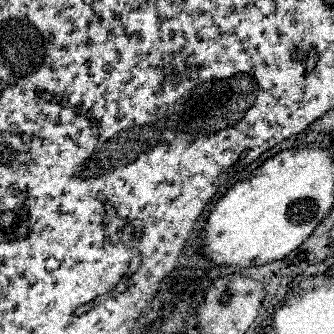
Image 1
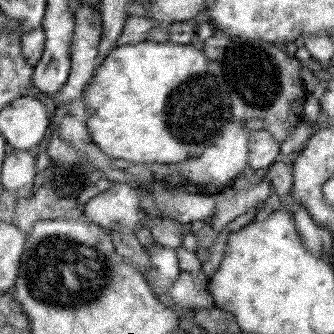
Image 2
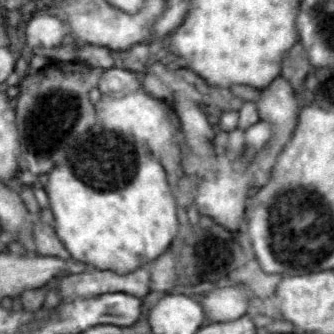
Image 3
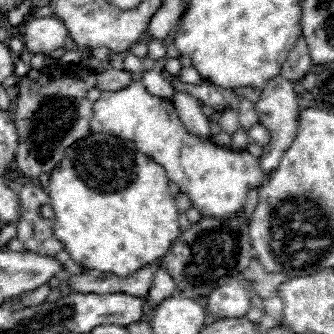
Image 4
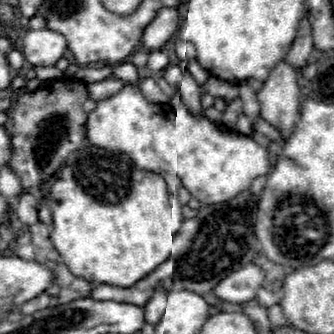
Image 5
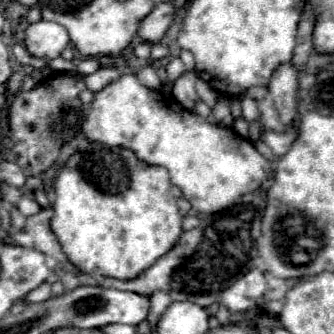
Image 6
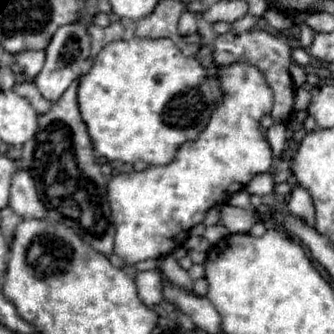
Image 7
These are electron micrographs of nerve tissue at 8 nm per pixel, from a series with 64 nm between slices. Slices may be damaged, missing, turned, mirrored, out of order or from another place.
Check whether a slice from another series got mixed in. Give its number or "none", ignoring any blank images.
1

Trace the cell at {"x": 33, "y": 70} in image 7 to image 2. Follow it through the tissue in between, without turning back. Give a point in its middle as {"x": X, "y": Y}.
{"x": 32, "y": 41}

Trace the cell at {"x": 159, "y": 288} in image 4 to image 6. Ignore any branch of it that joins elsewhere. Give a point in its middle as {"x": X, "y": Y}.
{"x": 160, "y": 301}

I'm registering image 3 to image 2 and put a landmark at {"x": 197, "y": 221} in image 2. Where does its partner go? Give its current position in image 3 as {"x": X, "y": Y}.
{"x": 207, "y": 120}

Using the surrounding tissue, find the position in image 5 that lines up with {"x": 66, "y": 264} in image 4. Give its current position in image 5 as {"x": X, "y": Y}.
{"x": 65, "y": 274}

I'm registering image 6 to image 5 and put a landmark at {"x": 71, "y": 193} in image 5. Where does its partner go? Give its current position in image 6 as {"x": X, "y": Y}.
{"x": 72, "y": 183}

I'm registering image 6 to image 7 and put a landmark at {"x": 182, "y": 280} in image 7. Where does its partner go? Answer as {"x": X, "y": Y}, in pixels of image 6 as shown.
{"x": 265, "y": 108}

